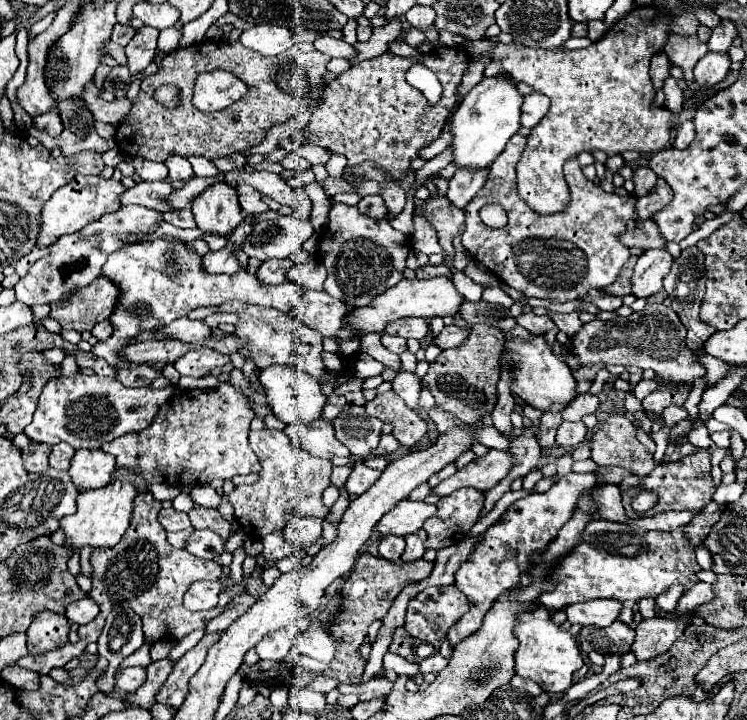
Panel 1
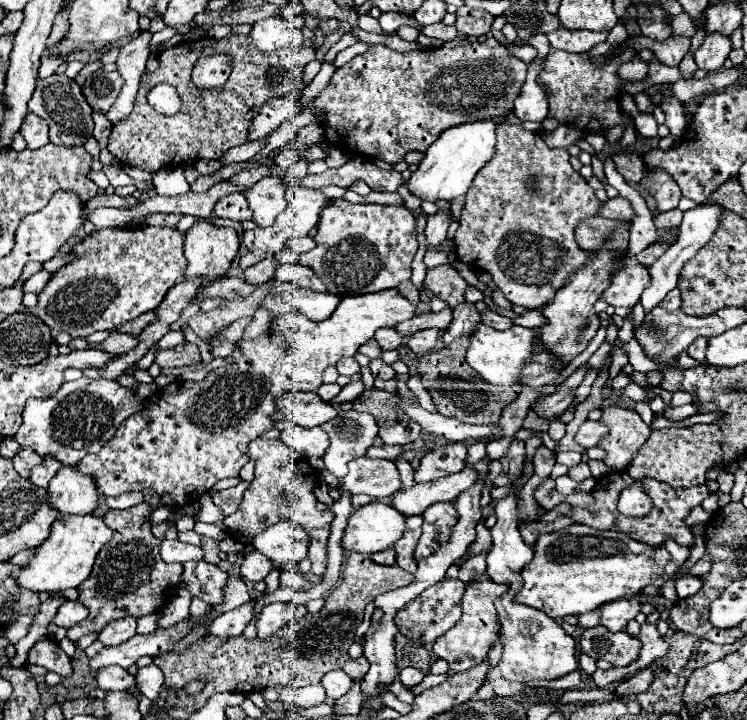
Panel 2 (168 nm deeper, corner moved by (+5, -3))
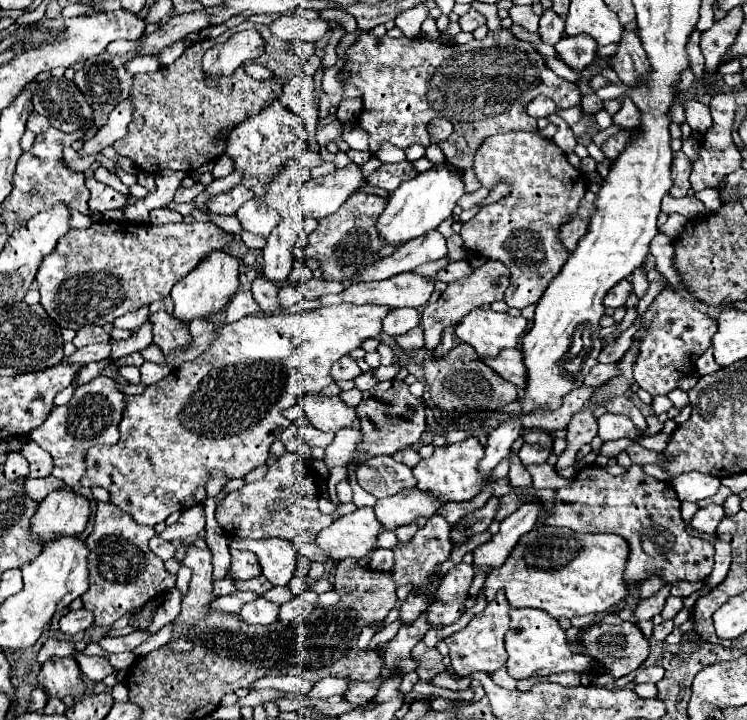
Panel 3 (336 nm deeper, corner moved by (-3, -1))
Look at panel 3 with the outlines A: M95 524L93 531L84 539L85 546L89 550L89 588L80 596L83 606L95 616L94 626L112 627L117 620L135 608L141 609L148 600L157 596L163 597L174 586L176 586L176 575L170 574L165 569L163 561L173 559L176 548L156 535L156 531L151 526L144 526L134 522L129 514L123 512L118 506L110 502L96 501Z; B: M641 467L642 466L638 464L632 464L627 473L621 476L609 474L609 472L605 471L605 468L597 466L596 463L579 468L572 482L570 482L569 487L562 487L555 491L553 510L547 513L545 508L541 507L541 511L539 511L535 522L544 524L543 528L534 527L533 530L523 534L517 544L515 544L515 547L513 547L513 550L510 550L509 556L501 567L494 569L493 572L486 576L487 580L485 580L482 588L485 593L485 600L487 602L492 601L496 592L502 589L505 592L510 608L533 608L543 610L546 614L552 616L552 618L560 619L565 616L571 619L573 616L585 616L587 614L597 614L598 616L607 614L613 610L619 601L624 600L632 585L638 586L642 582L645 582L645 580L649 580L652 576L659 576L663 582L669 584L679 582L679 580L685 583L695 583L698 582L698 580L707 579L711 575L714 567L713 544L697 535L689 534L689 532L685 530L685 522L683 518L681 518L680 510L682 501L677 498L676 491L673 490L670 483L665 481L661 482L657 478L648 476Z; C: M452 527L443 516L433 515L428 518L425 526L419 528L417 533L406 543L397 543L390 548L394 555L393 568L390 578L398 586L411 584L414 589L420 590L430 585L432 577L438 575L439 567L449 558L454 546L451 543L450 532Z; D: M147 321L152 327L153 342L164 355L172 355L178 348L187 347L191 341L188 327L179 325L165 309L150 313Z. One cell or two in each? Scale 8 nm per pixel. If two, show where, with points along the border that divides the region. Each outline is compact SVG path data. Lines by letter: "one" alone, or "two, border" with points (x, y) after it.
A: two, border (156, 535), (153, 535), (147, 544), (162, 561)
B: two, border (544, 525), (564, 526), (583, 533), (619, 534), (628, 545), (622, 575), (630, 586)
C: one
D: one

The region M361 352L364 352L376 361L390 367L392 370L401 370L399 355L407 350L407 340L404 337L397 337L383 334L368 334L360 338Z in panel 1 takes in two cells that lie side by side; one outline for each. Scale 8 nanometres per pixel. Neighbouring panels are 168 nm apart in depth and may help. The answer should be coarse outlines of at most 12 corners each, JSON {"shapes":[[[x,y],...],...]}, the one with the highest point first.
{"shapes":[[[383,333],[385,349],[398,356],[407,350],[407,340]],[[381,334],[360,338],[361,352],[376,361],[401,370],[398,354],[383,347]]]}

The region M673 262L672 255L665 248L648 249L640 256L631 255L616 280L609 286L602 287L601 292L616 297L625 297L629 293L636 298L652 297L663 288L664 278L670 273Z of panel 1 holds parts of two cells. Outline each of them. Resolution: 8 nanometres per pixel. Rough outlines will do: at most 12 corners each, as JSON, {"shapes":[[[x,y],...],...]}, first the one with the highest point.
{"shapes":[[[665,248],[638,256],[630,294],[652,297],[663,288],[673,257]],[[631,255],[620,275],[607,287],[604,295],[625,297],[630,293],[630,280],[638,256]]]}

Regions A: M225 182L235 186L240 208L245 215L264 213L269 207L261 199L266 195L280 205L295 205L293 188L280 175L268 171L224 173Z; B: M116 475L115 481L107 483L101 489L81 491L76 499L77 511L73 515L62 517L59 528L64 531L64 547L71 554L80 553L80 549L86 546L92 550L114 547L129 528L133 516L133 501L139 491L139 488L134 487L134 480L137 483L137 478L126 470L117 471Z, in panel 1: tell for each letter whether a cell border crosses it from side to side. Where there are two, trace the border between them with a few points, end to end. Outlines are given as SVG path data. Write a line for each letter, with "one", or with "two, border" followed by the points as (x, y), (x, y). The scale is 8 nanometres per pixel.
A: two, border (235, 186), (239, 183), (248, 183), (261, 194)
B: one

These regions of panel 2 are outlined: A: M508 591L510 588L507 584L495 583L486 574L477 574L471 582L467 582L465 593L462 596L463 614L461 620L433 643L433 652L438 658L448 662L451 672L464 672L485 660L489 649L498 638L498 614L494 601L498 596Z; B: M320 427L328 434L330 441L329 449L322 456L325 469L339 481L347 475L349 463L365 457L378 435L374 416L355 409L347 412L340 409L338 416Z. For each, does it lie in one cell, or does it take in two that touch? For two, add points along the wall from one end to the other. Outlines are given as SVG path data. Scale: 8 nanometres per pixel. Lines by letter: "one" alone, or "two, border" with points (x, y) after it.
A: one
B: one

